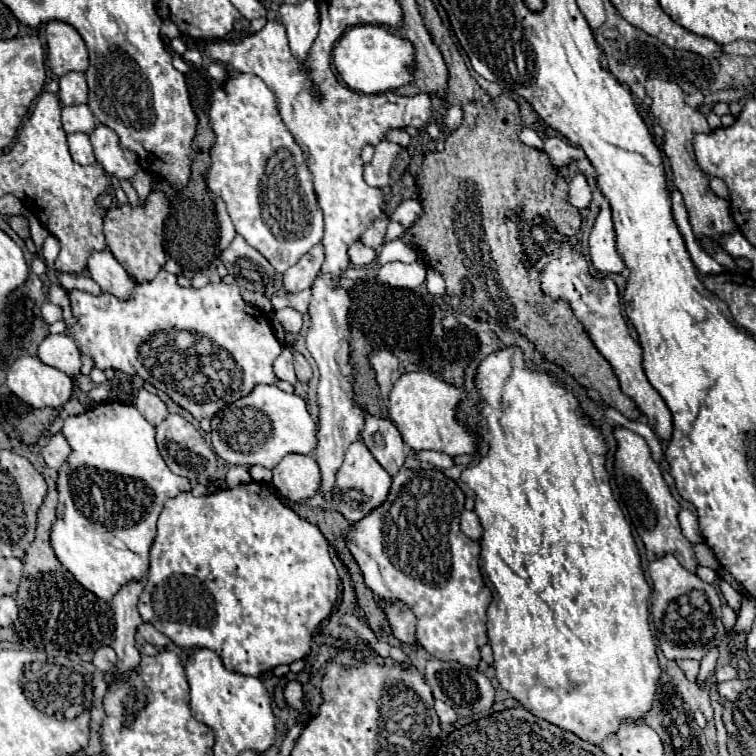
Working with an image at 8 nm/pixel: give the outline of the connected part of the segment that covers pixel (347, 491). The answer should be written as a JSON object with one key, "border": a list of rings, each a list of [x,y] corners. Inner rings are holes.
{"border":[[[356,440],[350,444],[350,448],[346,452],[340,472],[336,472],[336,488],[332,490],[332,504],[348,522],[358,522],[372,508],[376,508],[378,504],[382,504],[386,500],[390,482],[392,482],[390,474],[376,462],[376,458],[370,454],[366,444],[362,440]]]}

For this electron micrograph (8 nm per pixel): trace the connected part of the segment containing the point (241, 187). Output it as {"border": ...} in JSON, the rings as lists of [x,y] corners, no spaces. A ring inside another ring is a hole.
{"border":[[[238,74],[214,92],[214,100],[210,106],[210,124],[216,134],[216,142],[210,148],[212,166],[208,172],[208,188],[226,202],[236,232],[244,236],[244,240],[252,248],[256,248],[278,274],[284,274],[314,244],[322,240],[324,228],[312,174],[304,162],[304,154],[284,126],[276,110],[274,94],[258,76],[252,74]]]}

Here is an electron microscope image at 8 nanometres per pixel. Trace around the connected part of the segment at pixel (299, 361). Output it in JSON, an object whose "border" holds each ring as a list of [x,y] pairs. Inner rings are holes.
{"border":[[[282,342],[282,346],[284,348],[292,348],[292,356],[294,356],[294,368],[296,368],[296,376],[298,376],[298,380],[304,384],[304,382],[308,382],[310,378],[312,378],[312,368],[310,368],[310,364],[308,364],[308,360],[294,348],[294,346],[290,346],[290,344],[284,344]]]}

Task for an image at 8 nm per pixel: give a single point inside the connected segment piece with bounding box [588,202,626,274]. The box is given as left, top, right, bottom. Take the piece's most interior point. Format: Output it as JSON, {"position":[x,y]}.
{"position":[605,259]}

